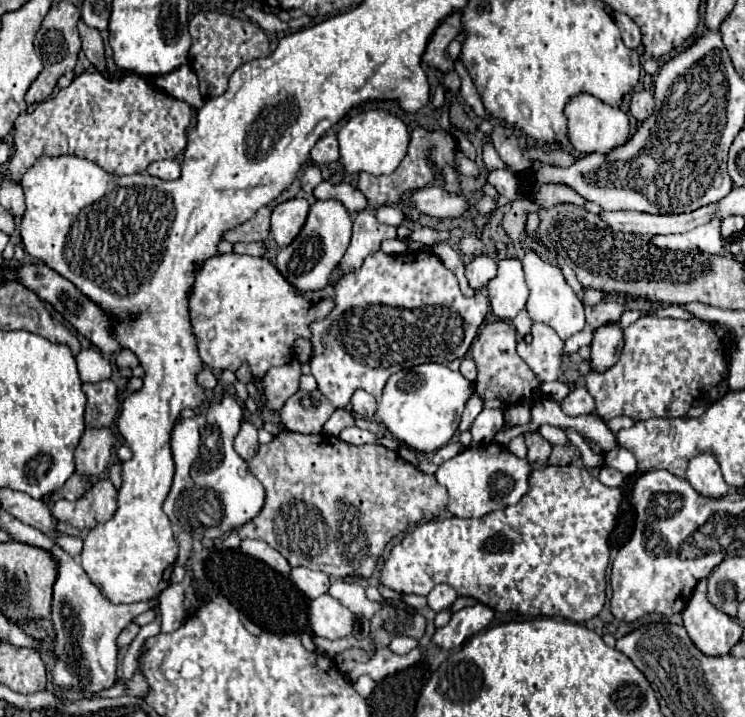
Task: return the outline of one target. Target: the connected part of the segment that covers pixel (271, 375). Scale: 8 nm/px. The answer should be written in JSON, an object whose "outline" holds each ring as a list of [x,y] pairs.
{"outline":[[[292,360],[290,364],[278,368],[270,368],[262,380],[266,390],[266,406],[270,406],[272,410],[280,410],[282,402],[298,392],[298,374],[302,376],[298,360]]]}

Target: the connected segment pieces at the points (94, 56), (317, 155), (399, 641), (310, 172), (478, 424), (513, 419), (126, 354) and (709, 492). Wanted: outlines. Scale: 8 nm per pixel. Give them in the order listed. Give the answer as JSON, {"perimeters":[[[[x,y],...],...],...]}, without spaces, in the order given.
{"perimeters":[[[[80,18],[80,22],[78,22],[78,30],[80,30],[82,50],[84,50],[86,58],[88,58],[100,72],[106,72],[106,64],[104,64],[104,40],[102,40],[100,32],[98,32],[96,28],[86,26],[82,18]]],[[[324,134],[314,148],[310,150],[310,158],[316,164],[330,164],[336,162],[340,158],[340,150],[338,150],[338,138],[334,134]]],[[[398,636],[398,638],[394,638],[392,642],[390,642],[390,650],[394,652],[394,654],[408,654],[412,648],[416,648],[418,646],[418,642],[414,640],[414,638],[408,638],[408,636]]],[[[308,166],[308,168],[304,170],[304,176],[302,176],[302,190],[304,190],[306,194],[312,194],[312,190],[314,190],[320,182],[322,182],[320,170],[318,170],[316,166]]],[[[484,408],[474,424],[472,424],[472,442],[470,442],[470,448],[472,446],[478,446],[478,444],[484,444],[484,442],[492,442],[494,434],[504,426],[504,418],[502,418],[502,410],[488,410]]],[[[516,404],[504,412],[504,418],[506,418],[506,422],[518,426],[518,424],[528,424],[532,420],[532,414],[530,414],[530,408]]],[[[120,350],[116,356],[116,366],[118,368],[136,368],[138,366],[138,358],[130,352],[130,350]]],[[[698,454],[690,462],[686,480],[702,496],[722,498],[728,494],[728,484],[724,482],[722,472],[718,470],[718,462],[714,462],[712,454]]]]}

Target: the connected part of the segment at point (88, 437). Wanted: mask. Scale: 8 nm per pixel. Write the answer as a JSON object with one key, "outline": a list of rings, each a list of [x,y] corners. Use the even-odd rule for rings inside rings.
{"outline":[[[88,428],[74,452],[74,464],[76,464],[76,472],[88,478],[98,478],[106,472],[114,448],[116,446],[116,438],[108,428]]]}

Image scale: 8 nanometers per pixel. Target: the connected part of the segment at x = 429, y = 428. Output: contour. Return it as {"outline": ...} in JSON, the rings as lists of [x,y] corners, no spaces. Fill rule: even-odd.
{"outline":[[[420,364],[410,370],[392,374],[384,386],[378,402],[376,418],[392,432],[394,438],[408,444],[418,452],[436,452],[454,436],[458,428],[458,414],[464,412],[466,400],[472,396],[474,386],[460,372],[452,372],[444,364]]]}

